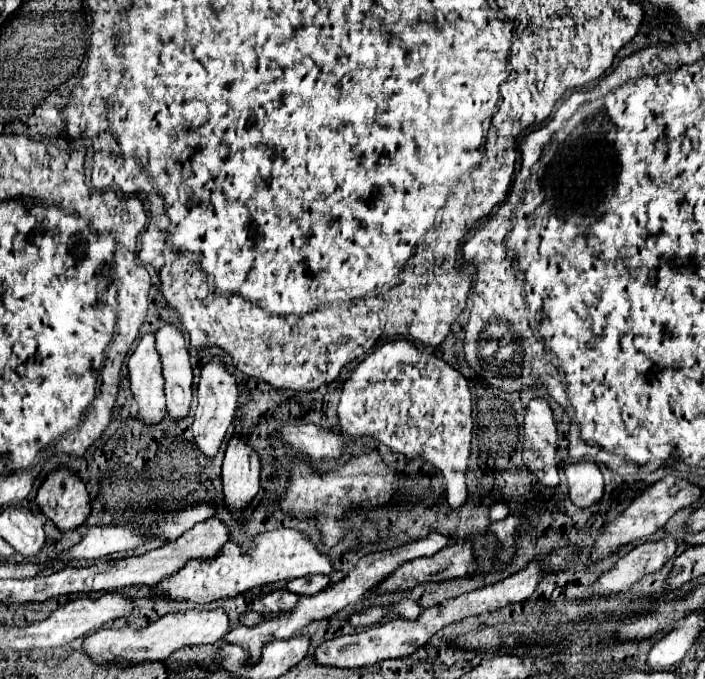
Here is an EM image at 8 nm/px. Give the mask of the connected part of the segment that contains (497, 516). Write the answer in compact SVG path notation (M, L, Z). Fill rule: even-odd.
M494 501L488 509L488 519L490 521L500 521L504 517L508 517L510 513L510 503L508 501Z

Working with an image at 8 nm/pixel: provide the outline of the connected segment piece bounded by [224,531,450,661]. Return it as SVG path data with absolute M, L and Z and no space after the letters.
M430 531L426 537L410 539L410 541L406 541L406 543L400 545L400 547L386 549L386 551L376 551L376 553L366 553L366 555L358 561L358 565L356 565L342 581L338 581L336 585L326 587L324 591L320 591L320 593L314 595L314 597L300 597L300 601L296 603L296 607L294 607L290 613L286 613L286 615L272 617L272 619L268 619L268 621L264 621L264 623L260 623L260 625L256 625L256 627L244 627L244 625L240 625L240 627L232 629L232 631L224 637L224 641L242 645L244 649L248 649L250 659L252 659L252 661L258 661L260 655L262 655L262 645L264 645L266 641L272 641L272 639L288 639L288 637L292 637L294 633L298 633L298 631L300 631L306 623L310 623L312 619L328 619L328 617L332 617L334 613L338 613L338 611L344 609L346 605L360 601L370 589L378 587L378 585L380 585L392 571L396 571L396 567L400 567L402 563L412 561L412 559L418 559L418 557L436 555L436 553L438 553L444 545L448 545L448 543L450 543L450 537L446 537L446 535L438 533L438 531Z

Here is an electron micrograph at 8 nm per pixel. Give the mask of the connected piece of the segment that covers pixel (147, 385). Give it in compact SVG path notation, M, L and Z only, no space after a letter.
M146 333L128 361L130 387L140 405L144 423L160 423L166 415L164 377L160 371L160 353L156 351L154 333Z

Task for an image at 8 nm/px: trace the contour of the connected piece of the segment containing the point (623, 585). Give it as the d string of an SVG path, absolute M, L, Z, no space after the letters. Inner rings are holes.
M664 537L660 541L646 541L636 545L632 551L628 551L624 557L618 559L618 563L612 567L612 571L604 573L590 589L586 589L580 597L590 595L612 595L612 593L624 593L628 591L642 575L658 571L674 553L678 543L674 537Z

